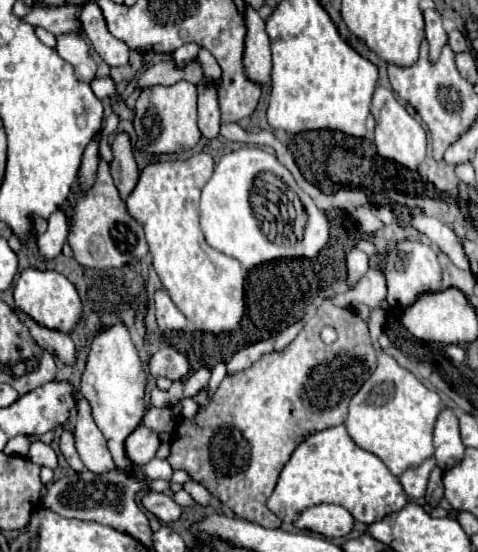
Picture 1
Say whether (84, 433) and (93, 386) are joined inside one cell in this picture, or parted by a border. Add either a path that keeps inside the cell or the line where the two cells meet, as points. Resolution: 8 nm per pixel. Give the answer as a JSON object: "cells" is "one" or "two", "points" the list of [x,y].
{"cells":"two","points":[[79,395],[85,397],[91,404],[93,419],[101,433],[105,436],[105,439],[107,439],[107,447],[113,456],[116,466]]}

